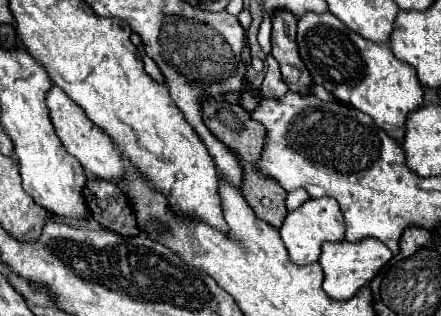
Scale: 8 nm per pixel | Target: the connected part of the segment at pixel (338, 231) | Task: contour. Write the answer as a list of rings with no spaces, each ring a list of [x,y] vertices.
[[[319,197],[319,199],[309,199],[295,211],[289,211],[281,225],[281,239],[289,251],[289,257],[297,265],[307,265],[319,259],[321,255],[321,245],[325,241],[341,241],[345,235],[345,221],[339,209],[339,203],[331,197]]]

